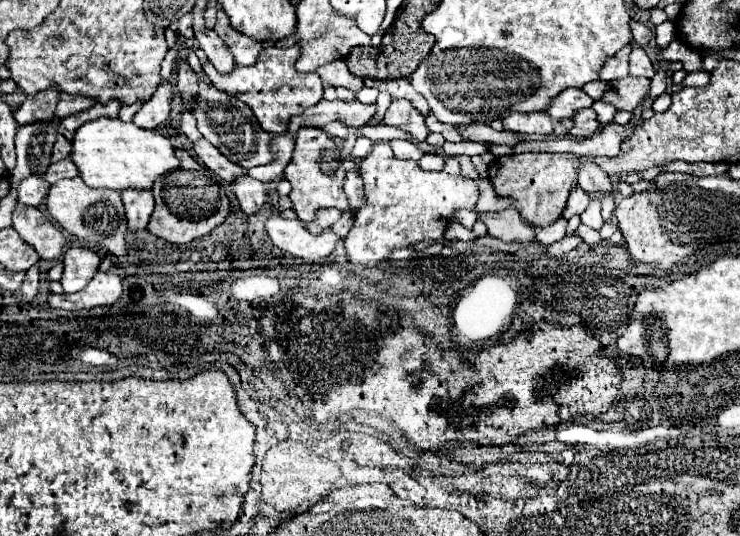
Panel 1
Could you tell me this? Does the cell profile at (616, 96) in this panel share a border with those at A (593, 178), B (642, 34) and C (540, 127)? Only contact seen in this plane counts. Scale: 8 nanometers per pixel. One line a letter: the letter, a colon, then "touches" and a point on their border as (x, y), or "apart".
A: apart
B: apart
C: apart

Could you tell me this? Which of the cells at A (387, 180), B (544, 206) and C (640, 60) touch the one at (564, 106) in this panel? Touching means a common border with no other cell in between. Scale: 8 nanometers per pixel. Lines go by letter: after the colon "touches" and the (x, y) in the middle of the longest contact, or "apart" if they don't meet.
A: apart
B: apart
C: apart

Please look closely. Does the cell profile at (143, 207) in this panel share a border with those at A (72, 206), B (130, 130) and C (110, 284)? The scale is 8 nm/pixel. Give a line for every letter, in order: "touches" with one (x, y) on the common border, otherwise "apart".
A: touches (124, 209)
B: touches (135, 188)
C: apart

